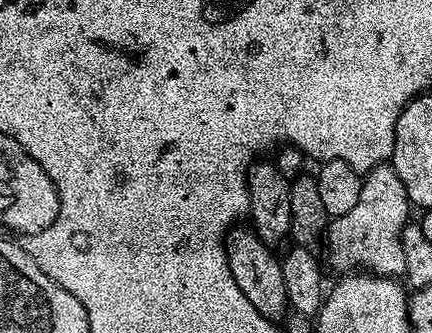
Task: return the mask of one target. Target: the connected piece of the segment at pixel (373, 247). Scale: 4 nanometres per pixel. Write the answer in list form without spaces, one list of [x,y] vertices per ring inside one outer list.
[[[391,163],[375,165],[362,178],[357,205],[346,214],[329,220],[326,230],[327,268],[332,268],[336,275],[367,271],[381,277],[403,278],[406,271],[406,251],[402,251],[400,236],[410,224],[410,202],[406,187],[402,187],[402,179],[398,179],[398,171],[394,171]]]

